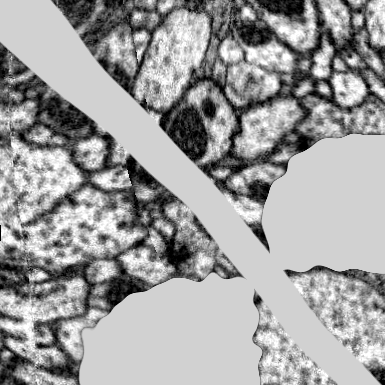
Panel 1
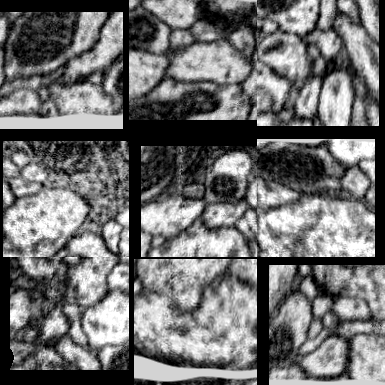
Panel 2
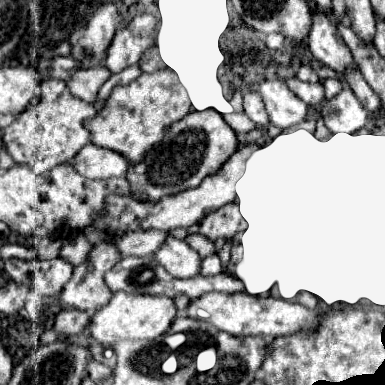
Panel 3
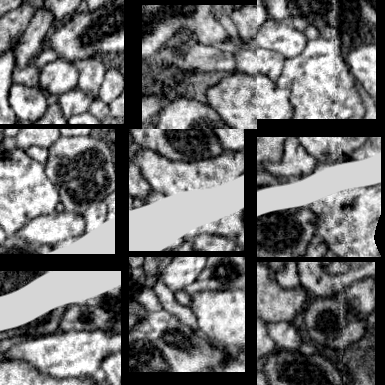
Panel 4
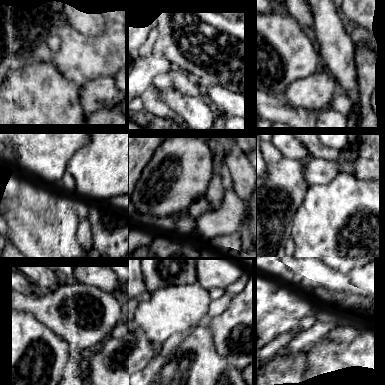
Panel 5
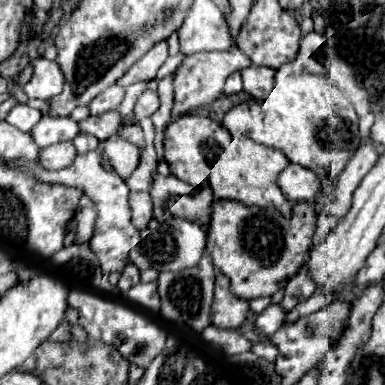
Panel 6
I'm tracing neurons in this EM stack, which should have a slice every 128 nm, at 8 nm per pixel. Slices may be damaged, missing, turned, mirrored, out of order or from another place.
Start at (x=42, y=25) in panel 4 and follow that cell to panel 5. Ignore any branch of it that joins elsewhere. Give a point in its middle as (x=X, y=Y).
(x=296, y=4)

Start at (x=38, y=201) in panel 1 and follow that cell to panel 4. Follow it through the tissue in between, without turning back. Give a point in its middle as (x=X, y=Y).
(x=324, y=99)

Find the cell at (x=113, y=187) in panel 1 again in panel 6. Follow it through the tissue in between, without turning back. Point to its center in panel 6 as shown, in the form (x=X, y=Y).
(x=299, y=185)

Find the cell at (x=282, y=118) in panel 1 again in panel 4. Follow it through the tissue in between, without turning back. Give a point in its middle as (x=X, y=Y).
(x=261, y=223)

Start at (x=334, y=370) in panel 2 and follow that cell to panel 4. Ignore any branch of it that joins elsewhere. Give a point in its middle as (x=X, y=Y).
(x=16, y=192)

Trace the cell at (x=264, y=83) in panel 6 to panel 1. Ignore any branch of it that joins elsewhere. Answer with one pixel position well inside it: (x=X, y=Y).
(x=41, y=135)

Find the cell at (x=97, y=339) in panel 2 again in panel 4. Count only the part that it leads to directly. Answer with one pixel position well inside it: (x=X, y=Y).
(x=231, y=318)

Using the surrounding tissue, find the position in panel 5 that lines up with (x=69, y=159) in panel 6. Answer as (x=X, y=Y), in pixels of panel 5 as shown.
(x=294, y=178)

